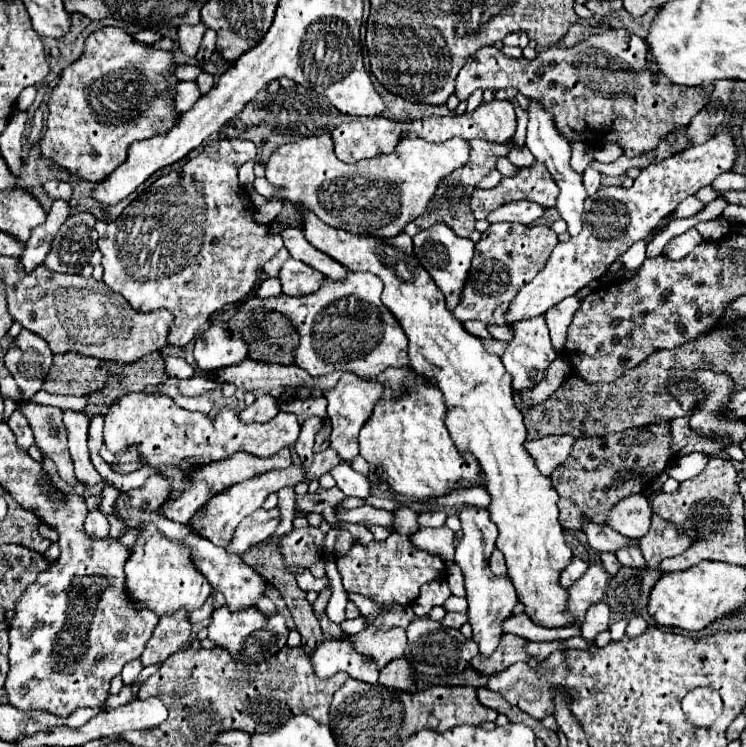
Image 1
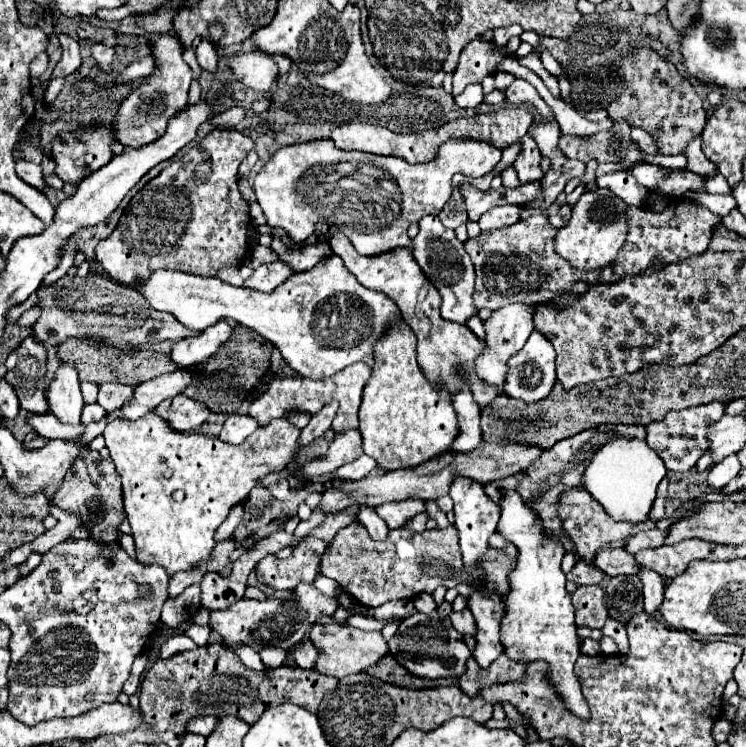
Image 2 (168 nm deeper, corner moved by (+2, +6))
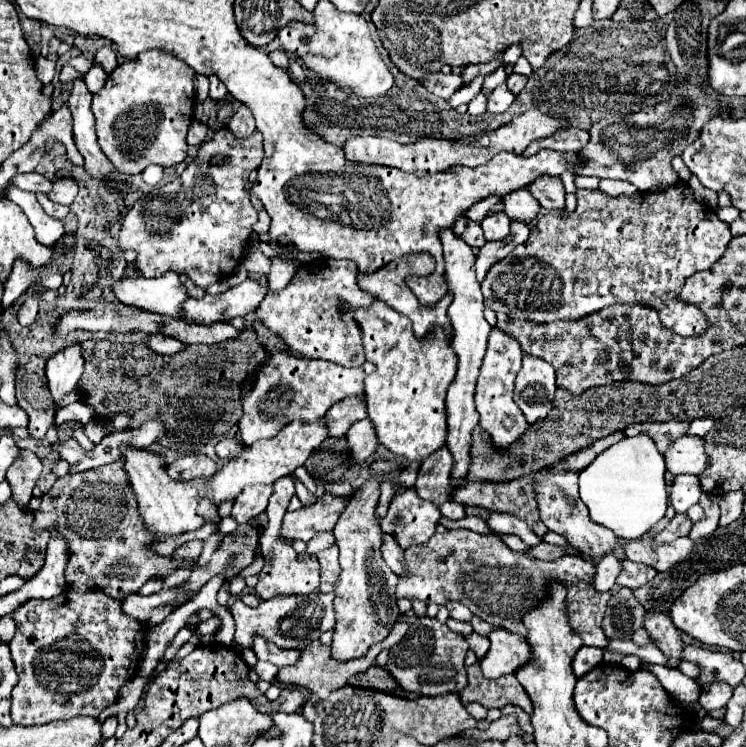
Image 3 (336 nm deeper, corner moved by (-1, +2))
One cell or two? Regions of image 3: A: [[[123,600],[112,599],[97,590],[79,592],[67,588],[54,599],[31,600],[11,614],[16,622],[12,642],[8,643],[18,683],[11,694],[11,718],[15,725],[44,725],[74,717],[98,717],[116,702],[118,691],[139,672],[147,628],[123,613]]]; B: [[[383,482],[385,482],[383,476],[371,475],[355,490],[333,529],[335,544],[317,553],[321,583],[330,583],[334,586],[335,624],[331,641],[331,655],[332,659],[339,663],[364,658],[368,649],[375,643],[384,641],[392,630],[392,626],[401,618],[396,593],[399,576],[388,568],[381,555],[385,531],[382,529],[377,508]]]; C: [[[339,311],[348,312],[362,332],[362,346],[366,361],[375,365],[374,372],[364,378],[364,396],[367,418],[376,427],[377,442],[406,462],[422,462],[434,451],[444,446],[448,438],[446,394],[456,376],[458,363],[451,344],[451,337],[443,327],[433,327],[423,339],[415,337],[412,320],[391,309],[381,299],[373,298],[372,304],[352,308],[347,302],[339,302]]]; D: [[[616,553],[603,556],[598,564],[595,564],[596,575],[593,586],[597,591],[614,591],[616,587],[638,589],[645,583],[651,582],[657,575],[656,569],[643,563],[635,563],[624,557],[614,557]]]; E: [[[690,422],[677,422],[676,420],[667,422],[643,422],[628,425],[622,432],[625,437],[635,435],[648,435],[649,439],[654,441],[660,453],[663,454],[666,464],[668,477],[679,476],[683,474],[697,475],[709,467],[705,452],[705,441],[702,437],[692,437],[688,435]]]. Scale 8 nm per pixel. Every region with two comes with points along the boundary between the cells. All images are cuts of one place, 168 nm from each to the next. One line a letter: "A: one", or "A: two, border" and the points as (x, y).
A: one
B: two, border (335, 543), (338, 550), (340, 571), (336, 580), (332, 583)
C: one
D: two, border (622, 557), (620, 560), (620, 572), (615, 581), (616, 586)
E: two, border (687, 434), (676, 438), (663, 454)

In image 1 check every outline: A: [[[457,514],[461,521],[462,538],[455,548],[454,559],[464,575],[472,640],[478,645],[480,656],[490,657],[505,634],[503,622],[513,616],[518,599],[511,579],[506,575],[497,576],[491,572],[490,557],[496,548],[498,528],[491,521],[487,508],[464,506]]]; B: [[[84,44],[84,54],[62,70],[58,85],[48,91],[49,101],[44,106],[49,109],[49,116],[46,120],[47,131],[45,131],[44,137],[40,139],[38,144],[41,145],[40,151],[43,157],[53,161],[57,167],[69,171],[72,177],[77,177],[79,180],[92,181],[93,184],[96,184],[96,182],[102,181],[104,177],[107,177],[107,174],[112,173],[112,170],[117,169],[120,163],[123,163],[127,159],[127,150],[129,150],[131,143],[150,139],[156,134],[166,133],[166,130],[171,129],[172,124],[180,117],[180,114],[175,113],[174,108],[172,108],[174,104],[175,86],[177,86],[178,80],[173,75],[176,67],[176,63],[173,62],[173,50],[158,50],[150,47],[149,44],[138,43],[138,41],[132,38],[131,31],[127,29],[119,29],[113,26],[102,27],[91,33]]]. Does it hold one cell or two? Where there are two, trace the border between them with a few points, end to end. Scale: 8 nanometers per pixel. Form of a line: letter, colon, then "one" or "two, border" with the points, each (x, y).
A: one
B: one

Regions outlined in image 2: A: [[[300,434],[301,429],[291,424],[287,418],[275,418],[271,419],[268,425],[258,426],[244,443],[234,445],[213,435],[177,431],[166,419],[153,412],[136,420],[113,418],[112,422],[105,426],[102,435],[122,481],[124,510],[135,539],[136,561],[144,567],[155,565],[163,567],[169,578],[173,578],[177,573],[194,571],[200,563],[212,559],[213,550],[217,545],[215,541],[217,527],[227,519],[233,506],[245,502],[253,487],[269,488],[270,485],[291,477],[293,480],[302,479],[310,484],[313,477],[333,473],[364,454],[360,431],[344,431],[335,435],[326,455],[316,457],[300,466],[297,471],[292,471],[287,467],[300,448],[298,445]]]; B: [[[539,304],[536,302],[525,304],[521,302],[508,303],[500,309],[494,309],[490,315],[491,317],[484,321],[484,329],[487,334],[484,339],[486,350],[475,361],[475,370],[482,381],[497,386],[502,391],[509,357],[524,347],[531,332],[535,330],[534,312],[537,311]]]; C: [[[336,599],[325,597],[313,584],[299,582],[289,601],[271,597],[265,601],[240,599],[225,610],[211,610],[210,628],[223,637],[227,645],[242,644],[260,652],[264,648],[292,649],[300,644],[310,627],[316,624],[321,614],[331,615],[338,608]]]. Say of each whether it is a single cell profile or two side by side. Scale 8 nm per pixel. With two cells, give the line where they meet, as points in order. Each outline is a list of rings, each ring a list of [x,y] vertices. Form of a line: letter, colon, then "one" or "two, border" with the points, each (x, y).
A: two, border (286, 468), (267, 473), (257, 482), (258, 485)
B: one
C: one

